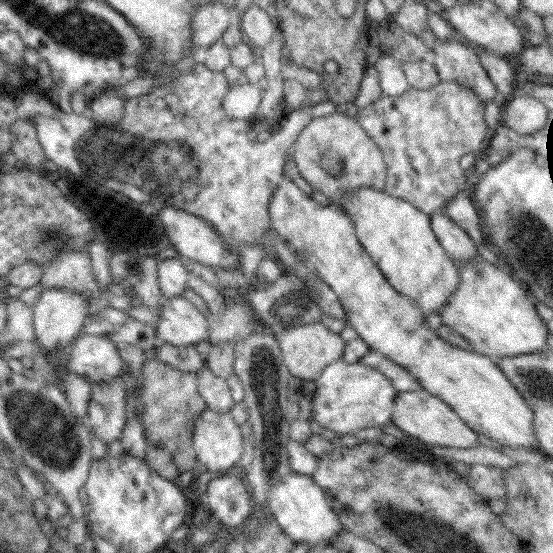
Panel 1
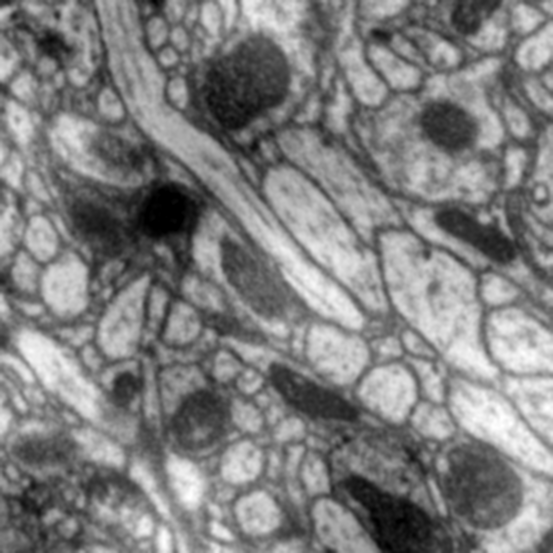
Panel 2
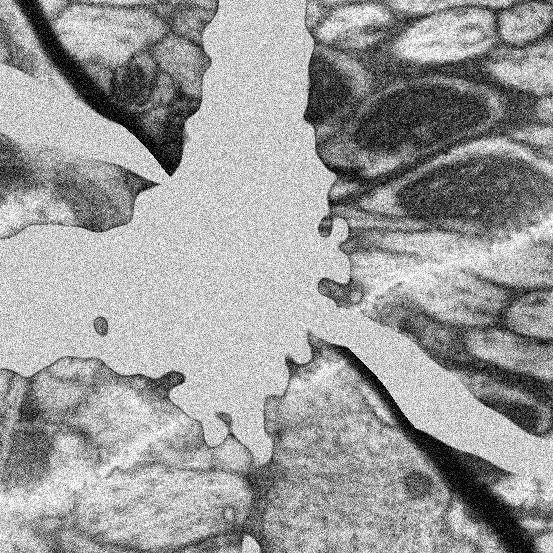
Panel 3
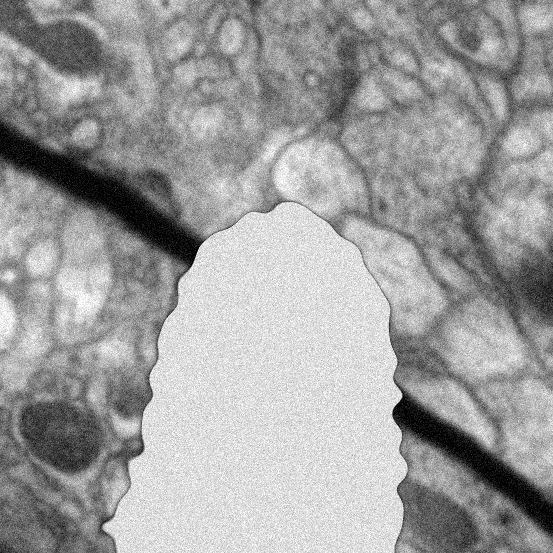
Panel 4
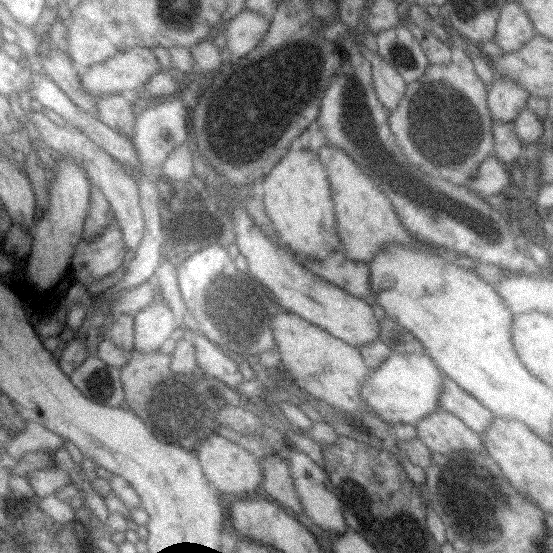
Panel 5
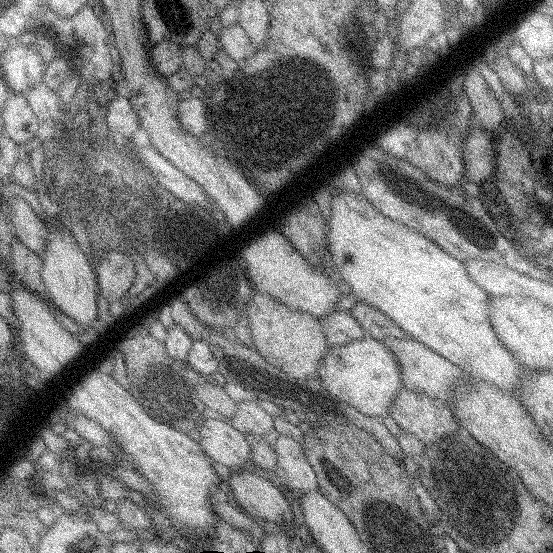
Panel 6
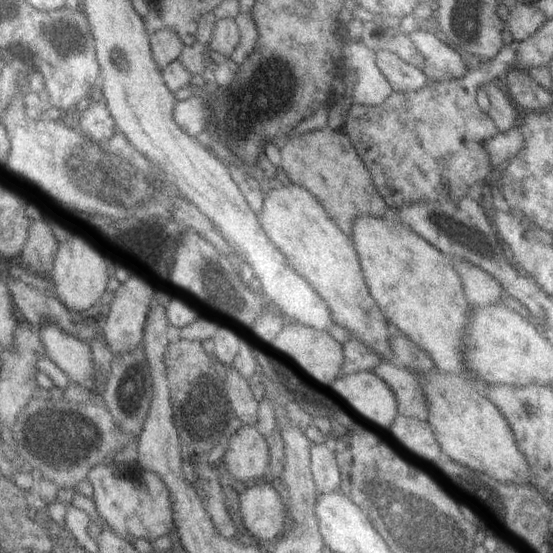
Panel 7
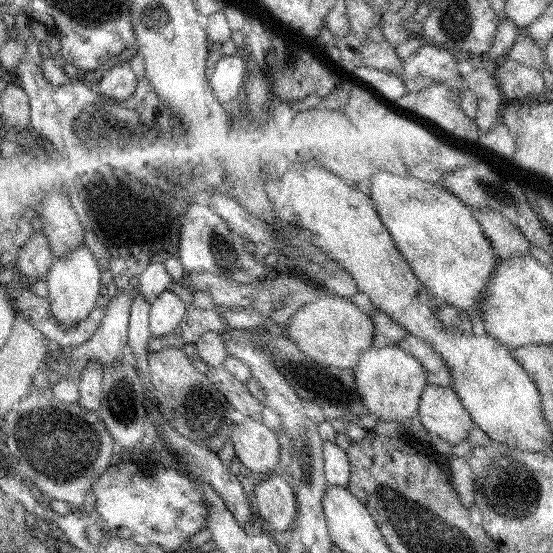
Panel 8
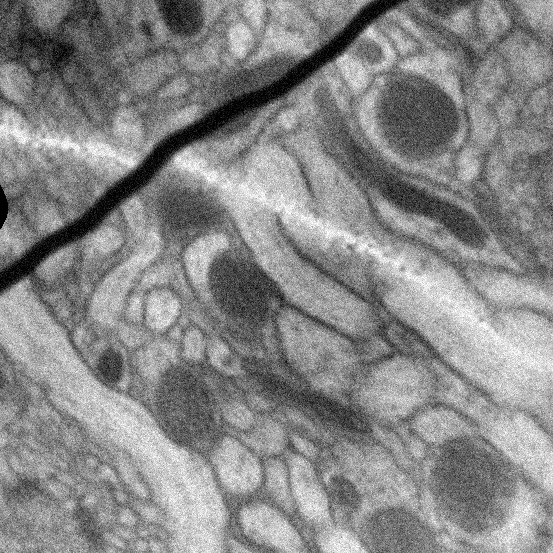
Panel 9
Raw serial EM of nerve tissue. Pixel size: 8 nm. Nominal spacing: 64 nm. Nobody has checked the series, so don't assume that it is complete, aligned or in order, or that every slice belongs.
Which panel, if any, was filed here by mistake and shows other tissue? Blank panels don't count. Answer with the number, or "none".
3

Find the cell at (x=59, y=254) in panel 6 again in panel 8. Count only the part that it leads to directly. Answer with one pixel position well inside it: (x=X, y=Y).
(x=75, y=284)

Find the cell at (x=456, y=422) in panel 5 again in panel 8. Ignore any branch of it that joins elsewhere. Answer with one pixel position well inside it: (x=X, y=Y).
(x=440, y=409)

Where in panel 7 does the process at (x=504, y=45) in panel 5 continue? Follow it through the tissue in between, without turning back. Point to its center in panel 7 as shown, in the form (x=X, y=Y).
(x=523, y=20)

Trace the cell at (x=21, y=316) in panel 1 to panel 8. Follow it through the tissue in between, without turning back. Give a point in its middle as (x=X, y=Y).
(x=13, y=370)

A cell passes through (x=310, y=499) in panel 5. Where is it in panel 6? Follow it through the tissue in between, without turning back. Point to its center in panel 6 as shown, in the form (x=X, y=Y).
(x=297, y=473)

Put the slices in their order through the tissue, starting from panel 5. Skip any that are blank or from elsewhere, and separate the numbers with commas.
5, 9, 6, 2, 7, 8, 4, 1

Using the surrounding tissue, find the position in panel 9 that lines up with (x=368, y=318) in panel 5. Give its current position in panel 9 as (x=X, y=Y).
(x=373, y=317)

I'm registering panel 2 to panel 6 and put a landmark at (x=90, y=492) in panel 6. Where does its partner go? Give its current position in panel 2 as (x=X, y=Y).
(x=119, y=530)

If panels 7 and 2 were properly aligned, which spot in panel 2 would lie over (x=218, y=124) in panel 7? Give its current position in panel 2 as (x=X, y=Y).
(x=212, y=100)

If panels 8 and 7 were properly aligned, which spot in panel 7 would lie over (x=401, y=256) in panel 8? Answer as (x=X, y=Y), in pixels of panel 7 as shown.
(x=372, y=289)

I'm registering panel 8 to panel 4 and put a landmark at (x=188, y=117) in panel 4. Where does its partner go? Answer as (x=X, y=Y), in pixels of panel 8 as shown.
(x=224, y=67)

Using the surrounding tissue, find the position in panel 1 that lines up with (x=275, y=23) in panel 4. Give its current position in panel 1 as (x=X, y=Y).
(x=295, y=14)

